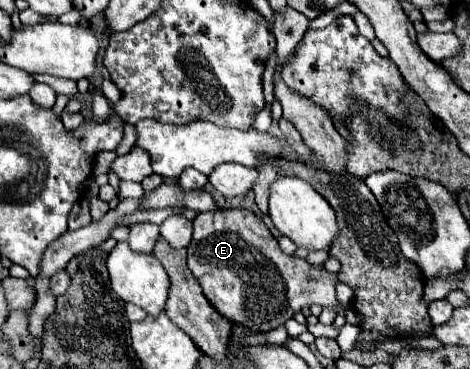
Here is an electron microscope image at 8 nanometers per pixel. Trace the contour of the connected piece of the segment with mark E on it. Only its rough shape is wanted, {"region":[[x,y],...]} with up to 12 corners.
{"region":[[249,210],[197,214],[187,266],[219,314],[267,332],[335,306],[323,264]]}

